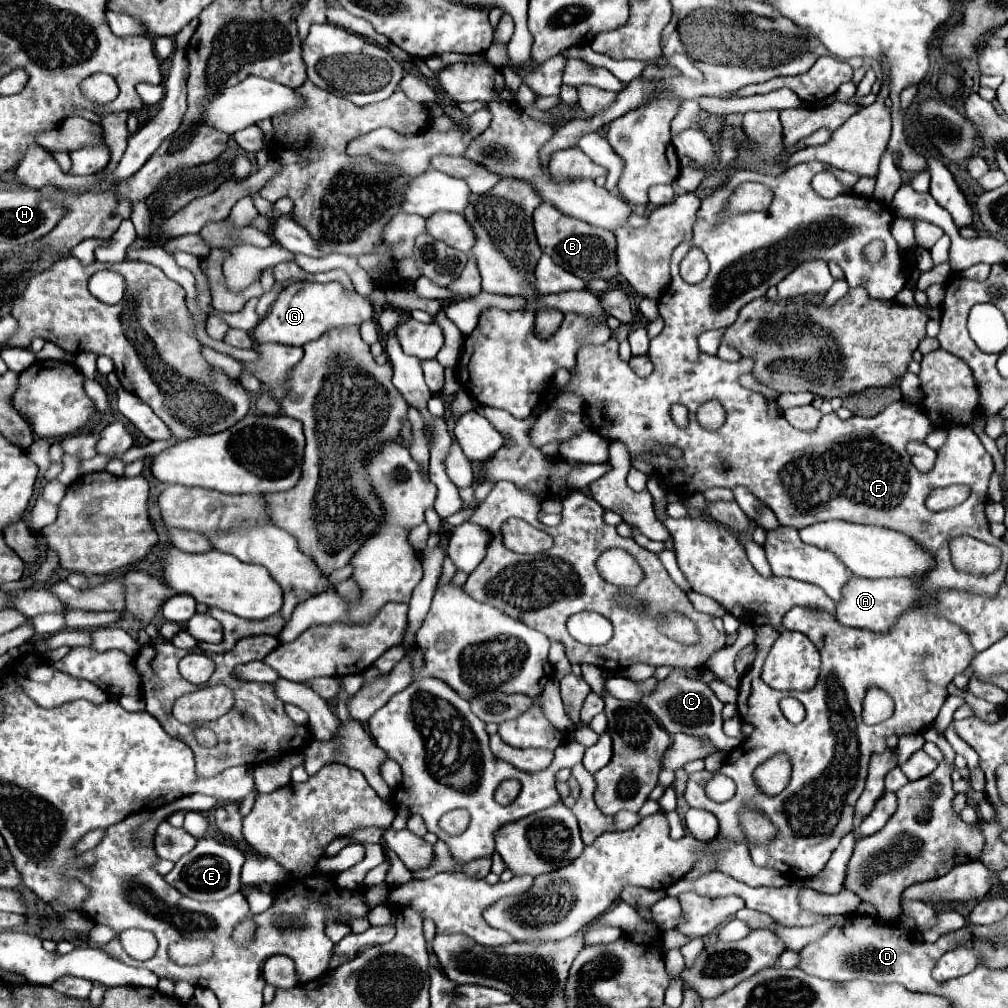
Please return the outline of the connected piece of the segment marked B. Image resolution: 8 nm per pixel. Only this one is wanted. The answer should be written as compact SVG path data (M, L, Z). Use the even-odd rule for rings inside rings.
M541 202L541 206L537 206L537 210L533 212L533 228L541 250L549 254L553 262L557 262L567 272L579 278L603 278L603 280L611 280L617 274L613 232L605 228L595 228L583 220L565 216L547 202Z

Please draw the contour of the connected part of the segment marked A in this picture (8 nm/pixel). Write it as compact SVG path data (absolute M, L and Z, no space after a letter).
M853 576L845 588L843 596L835 606L835 616L845 626L857 626L857 628L869 628L875 632L885 632L901 612L911 608L917 600L917 588L915 582L909 578L857 578Z

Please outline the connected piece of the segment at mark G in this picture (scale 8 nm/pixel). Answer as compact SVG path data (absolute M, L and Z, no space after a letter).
M337 280L321 284L321 282L295 282L287 286L279 298L273 302L265 320L261 320L255 328L257 342L279 342L289 346L303 346L309 340L321 338L333 328L341 326L361 326L363 322L373 320L373 306L367 296L345 290L345 286Z

